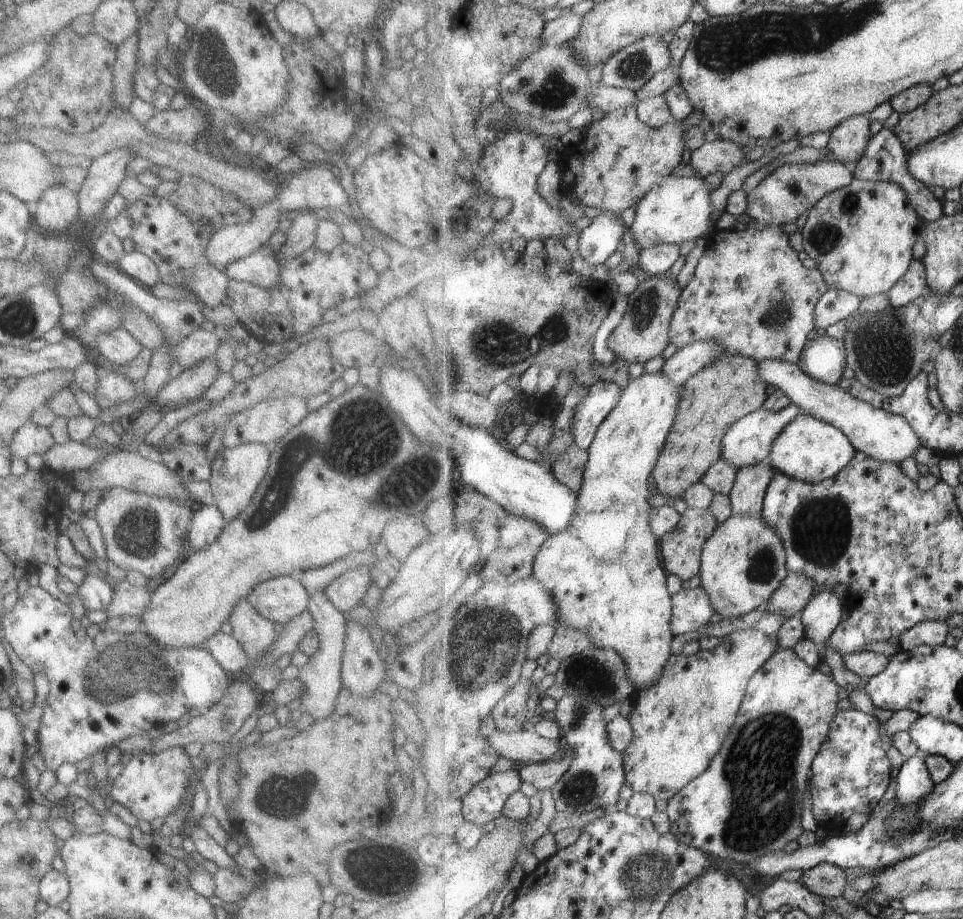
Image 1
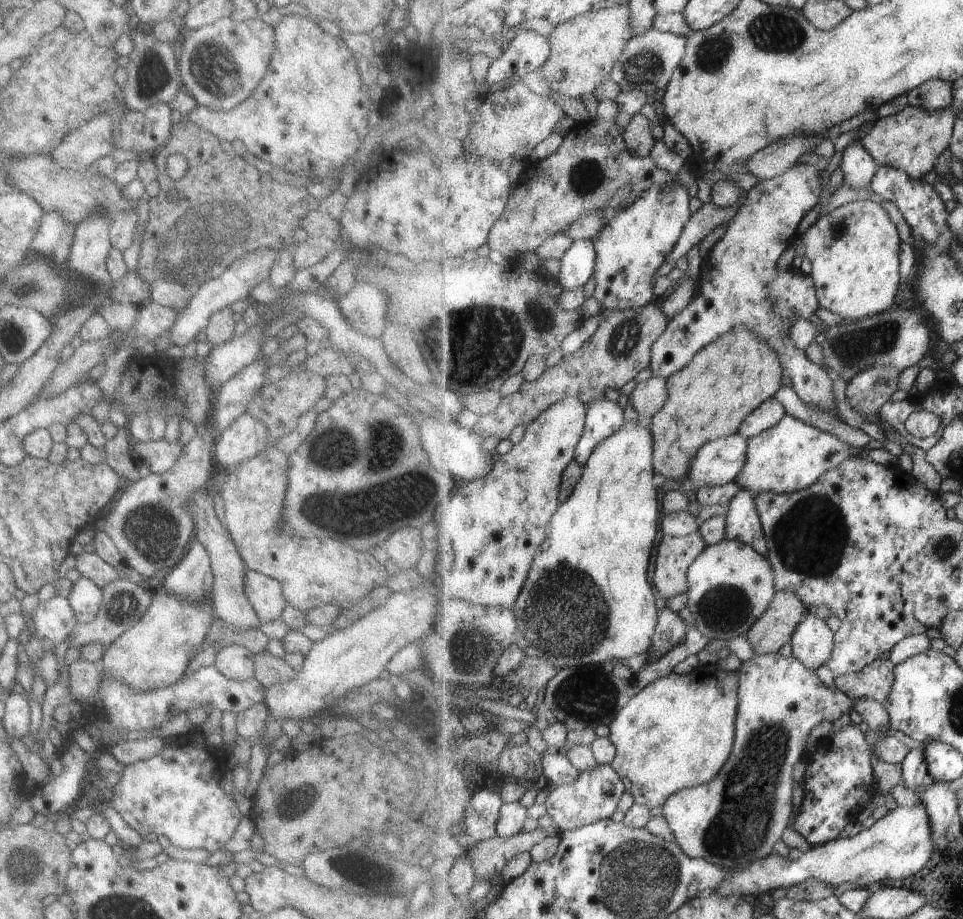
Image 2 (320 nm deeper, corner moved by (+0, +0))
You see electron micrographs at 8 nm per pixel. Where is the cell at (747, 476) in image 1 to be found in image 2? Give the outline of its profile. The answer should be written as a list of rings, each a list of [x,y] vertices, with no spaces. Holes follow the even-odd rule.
[[[743,488],[731,500],[726,517],[726,539],[739,540],[768,558],[768,539],[757,510],[756,496],[753,491]]]

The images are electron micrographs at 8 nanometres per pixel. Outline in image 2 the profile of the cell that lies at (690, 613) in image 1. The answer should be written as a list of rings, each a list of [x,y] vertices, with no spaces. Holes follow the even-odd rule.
[[[668,607],[660,610],[657,634],[655,634],[653,646],[649,648],[648,652],[649,658],[653,662],[663,658],[665,654],[686,640],[689,624],[678,613],[671,611]]]

